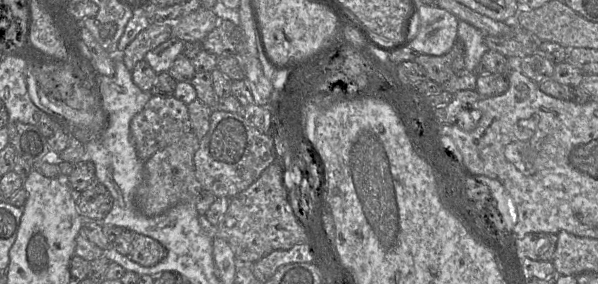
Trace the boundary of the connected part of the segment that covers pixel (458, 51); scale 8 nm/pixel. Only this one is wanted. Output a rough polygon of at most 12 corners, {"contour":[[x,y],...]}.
{"contour":[[457,39],[444,55],[418,54],[427,78],[443,84],[464,69],[465,46]]}

